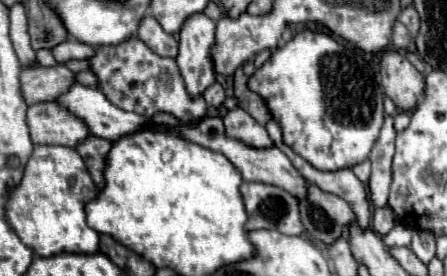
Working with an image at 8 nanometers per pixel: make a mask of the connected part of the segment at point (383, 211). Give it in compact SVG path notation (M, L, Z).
M388 206L374 210L372 228L374 228L380 236L386 236L394 224L396 224L396 216L392 214L392 210L388 210Z

